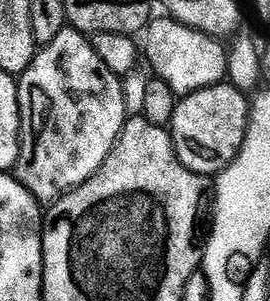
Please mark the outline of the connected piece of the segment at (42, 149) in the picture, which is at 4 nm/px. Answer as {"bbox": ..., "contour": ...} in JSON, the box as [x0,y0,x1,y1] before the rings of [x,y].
{"bbox":[16,25,128,205],"contour":[[[69,25],[35,54],[32,65],[18,79],[22,148],[18,154],[16,177],[43,204],[50,205],[61,199],[102,167],[128,118],[122,84],[120,76],[100,61],[100,53],[96,53],[93,42]]]}

